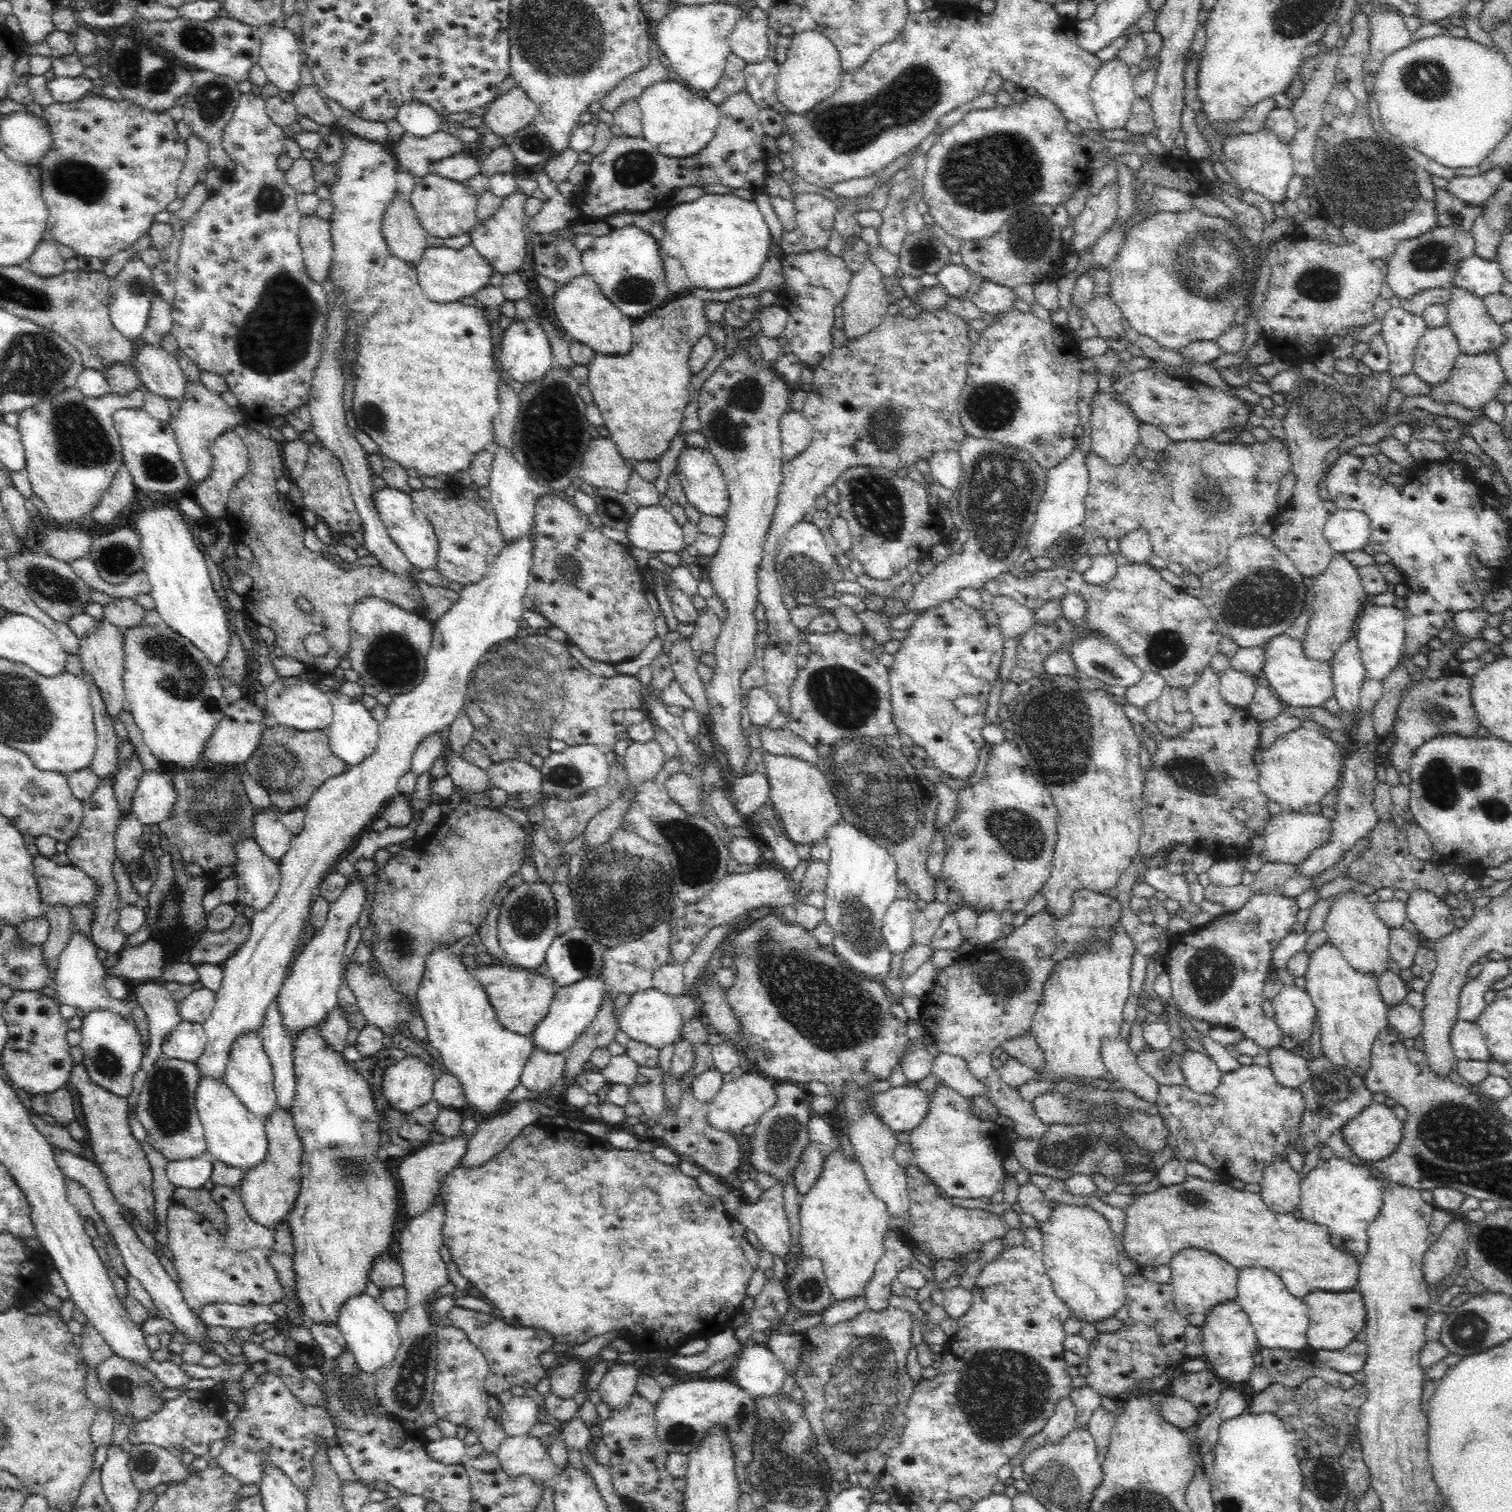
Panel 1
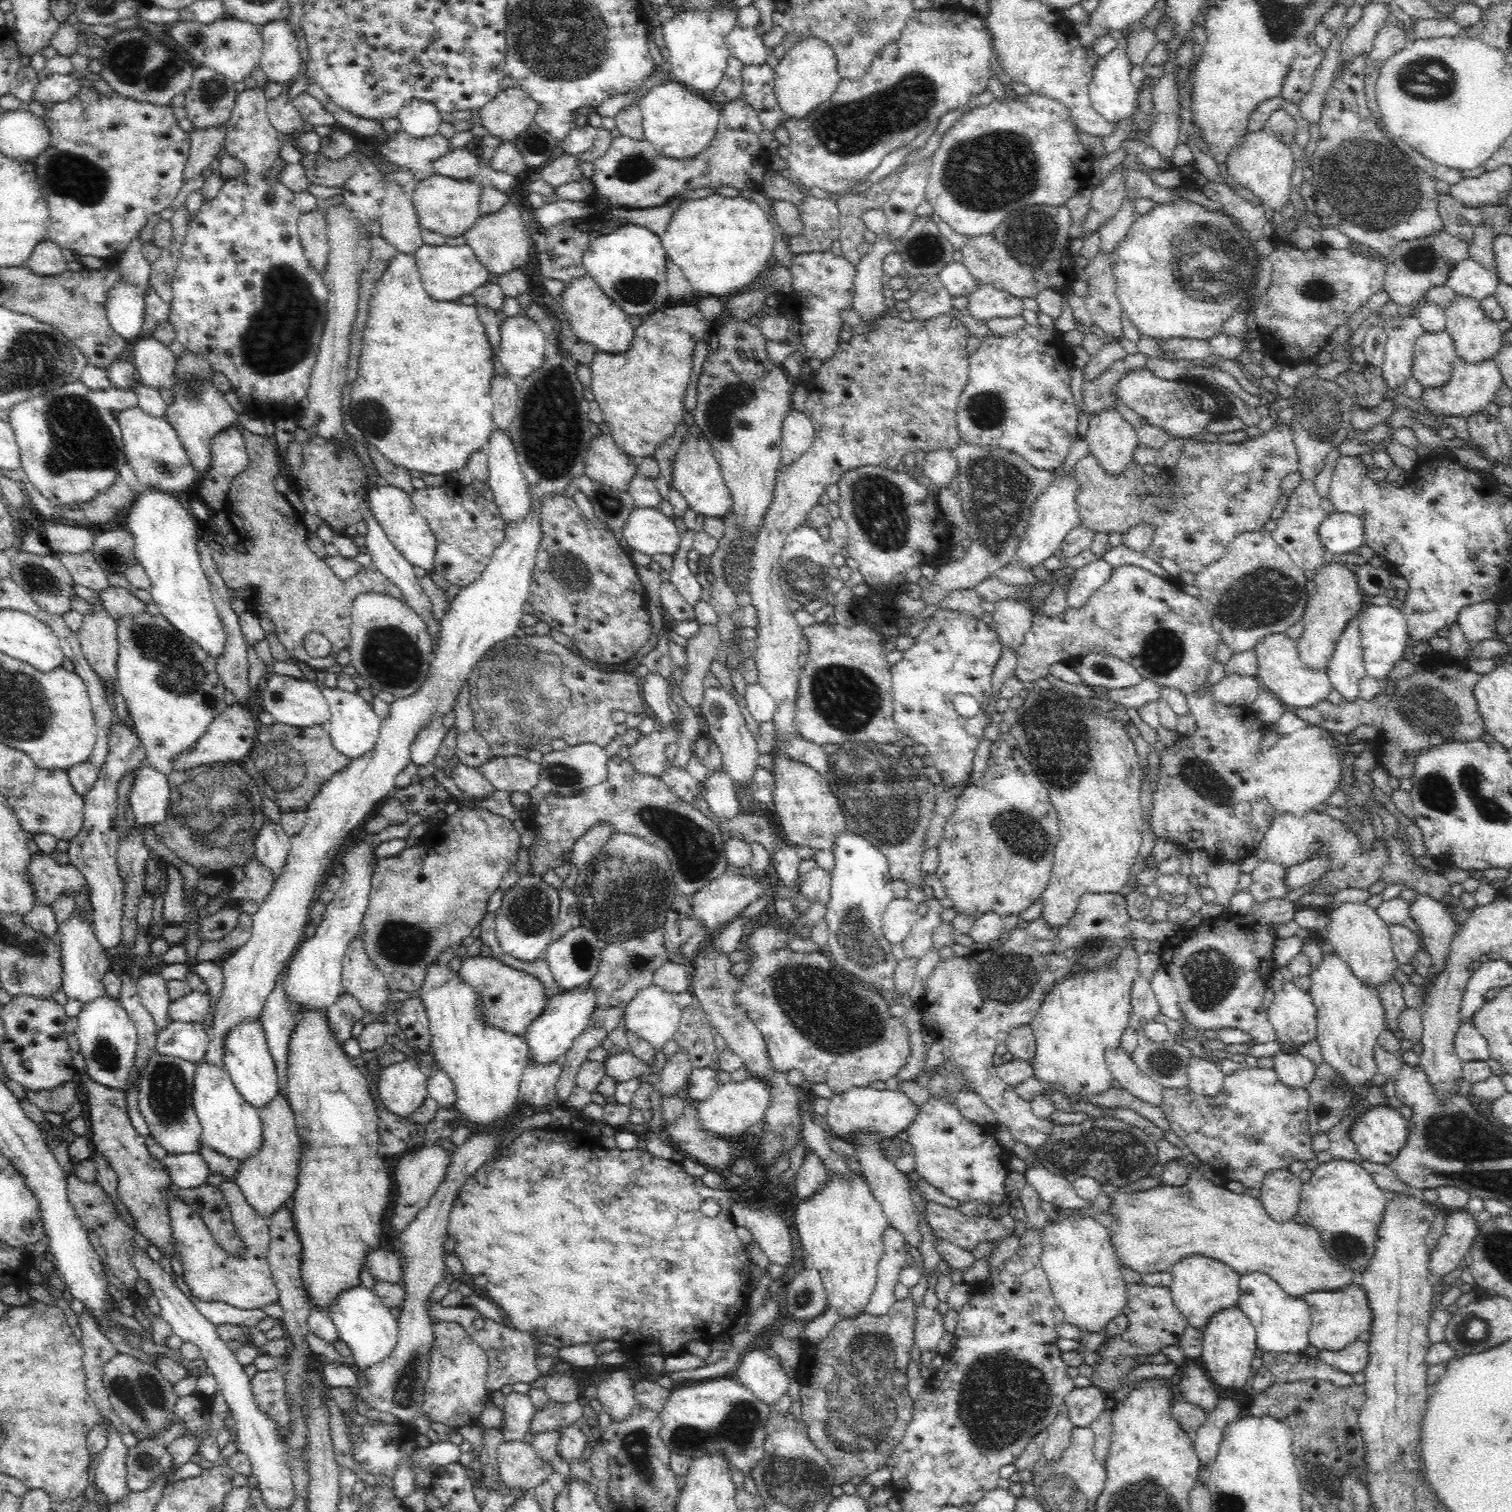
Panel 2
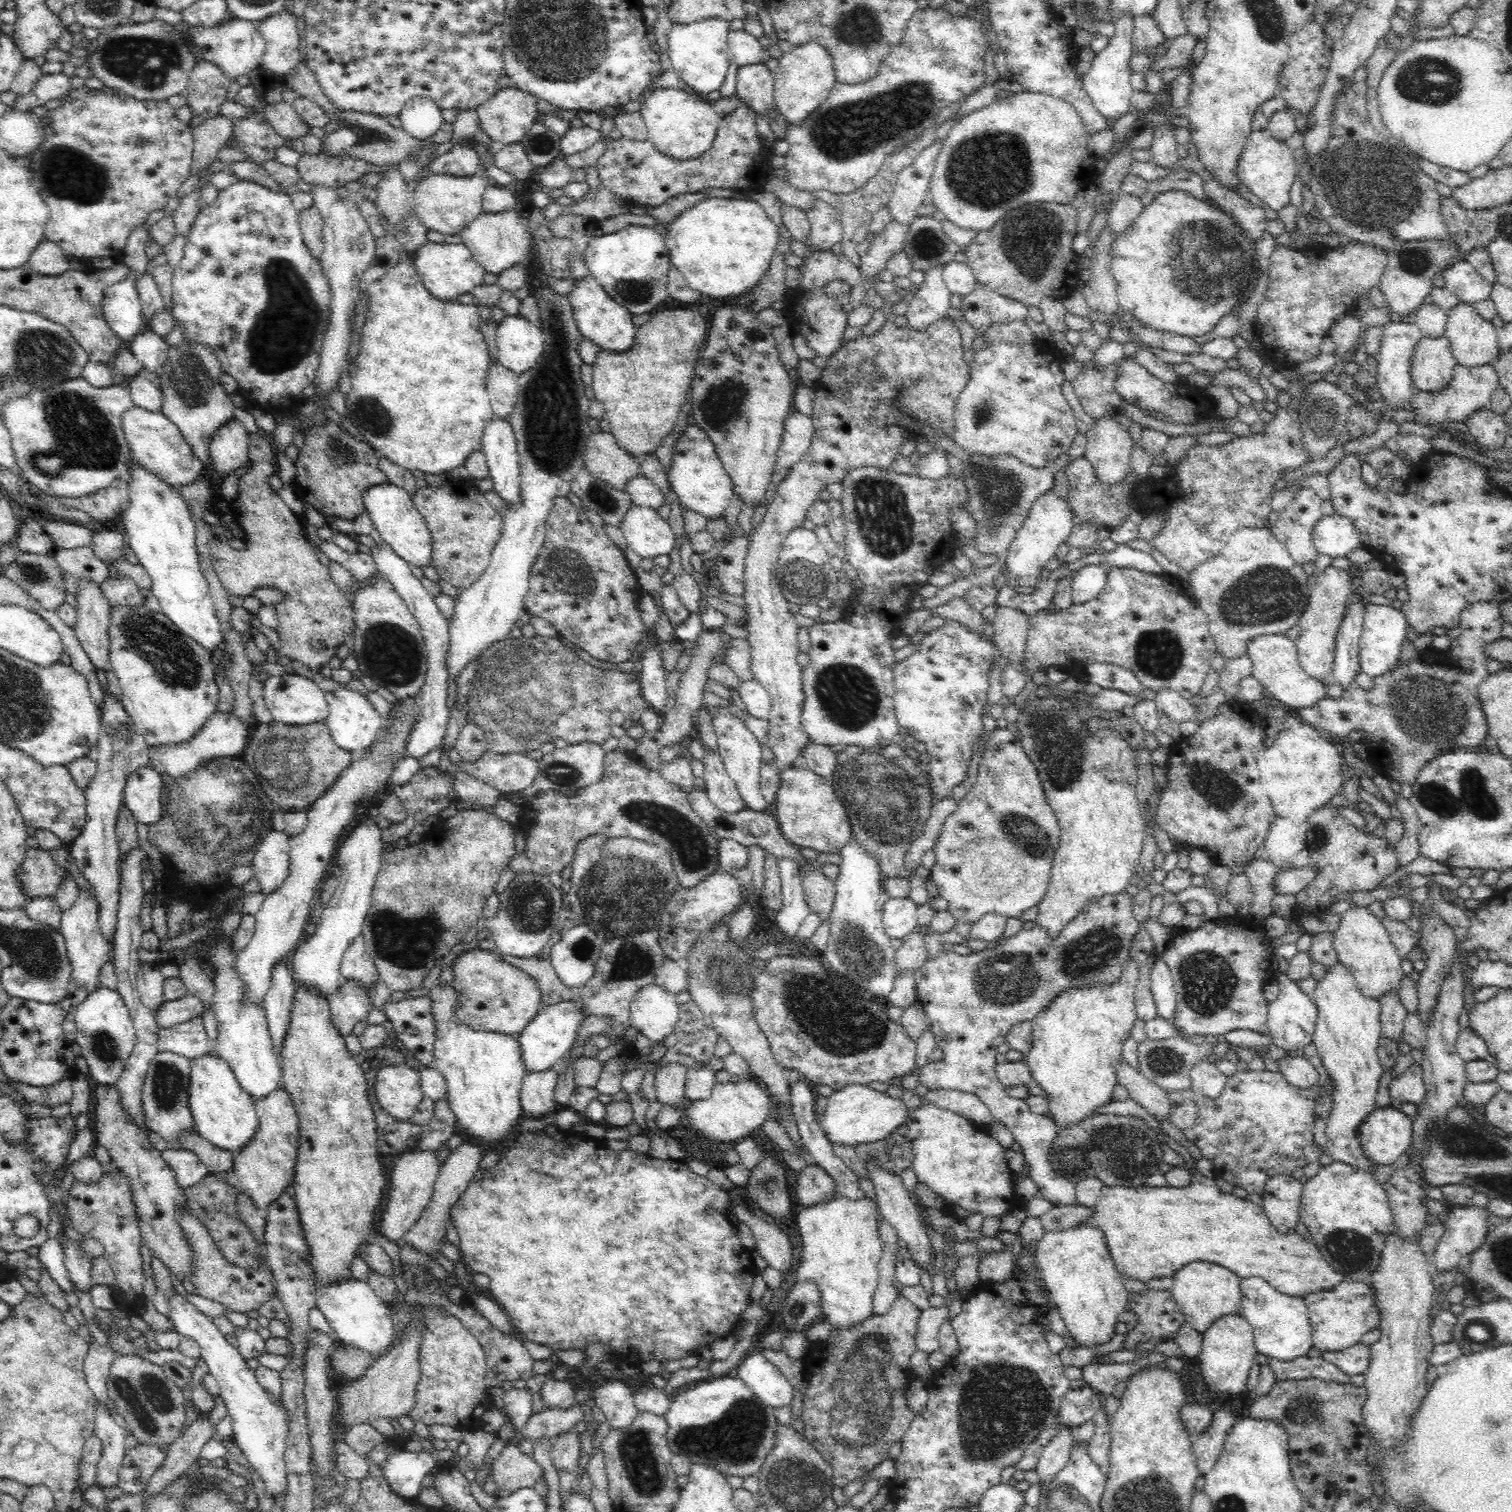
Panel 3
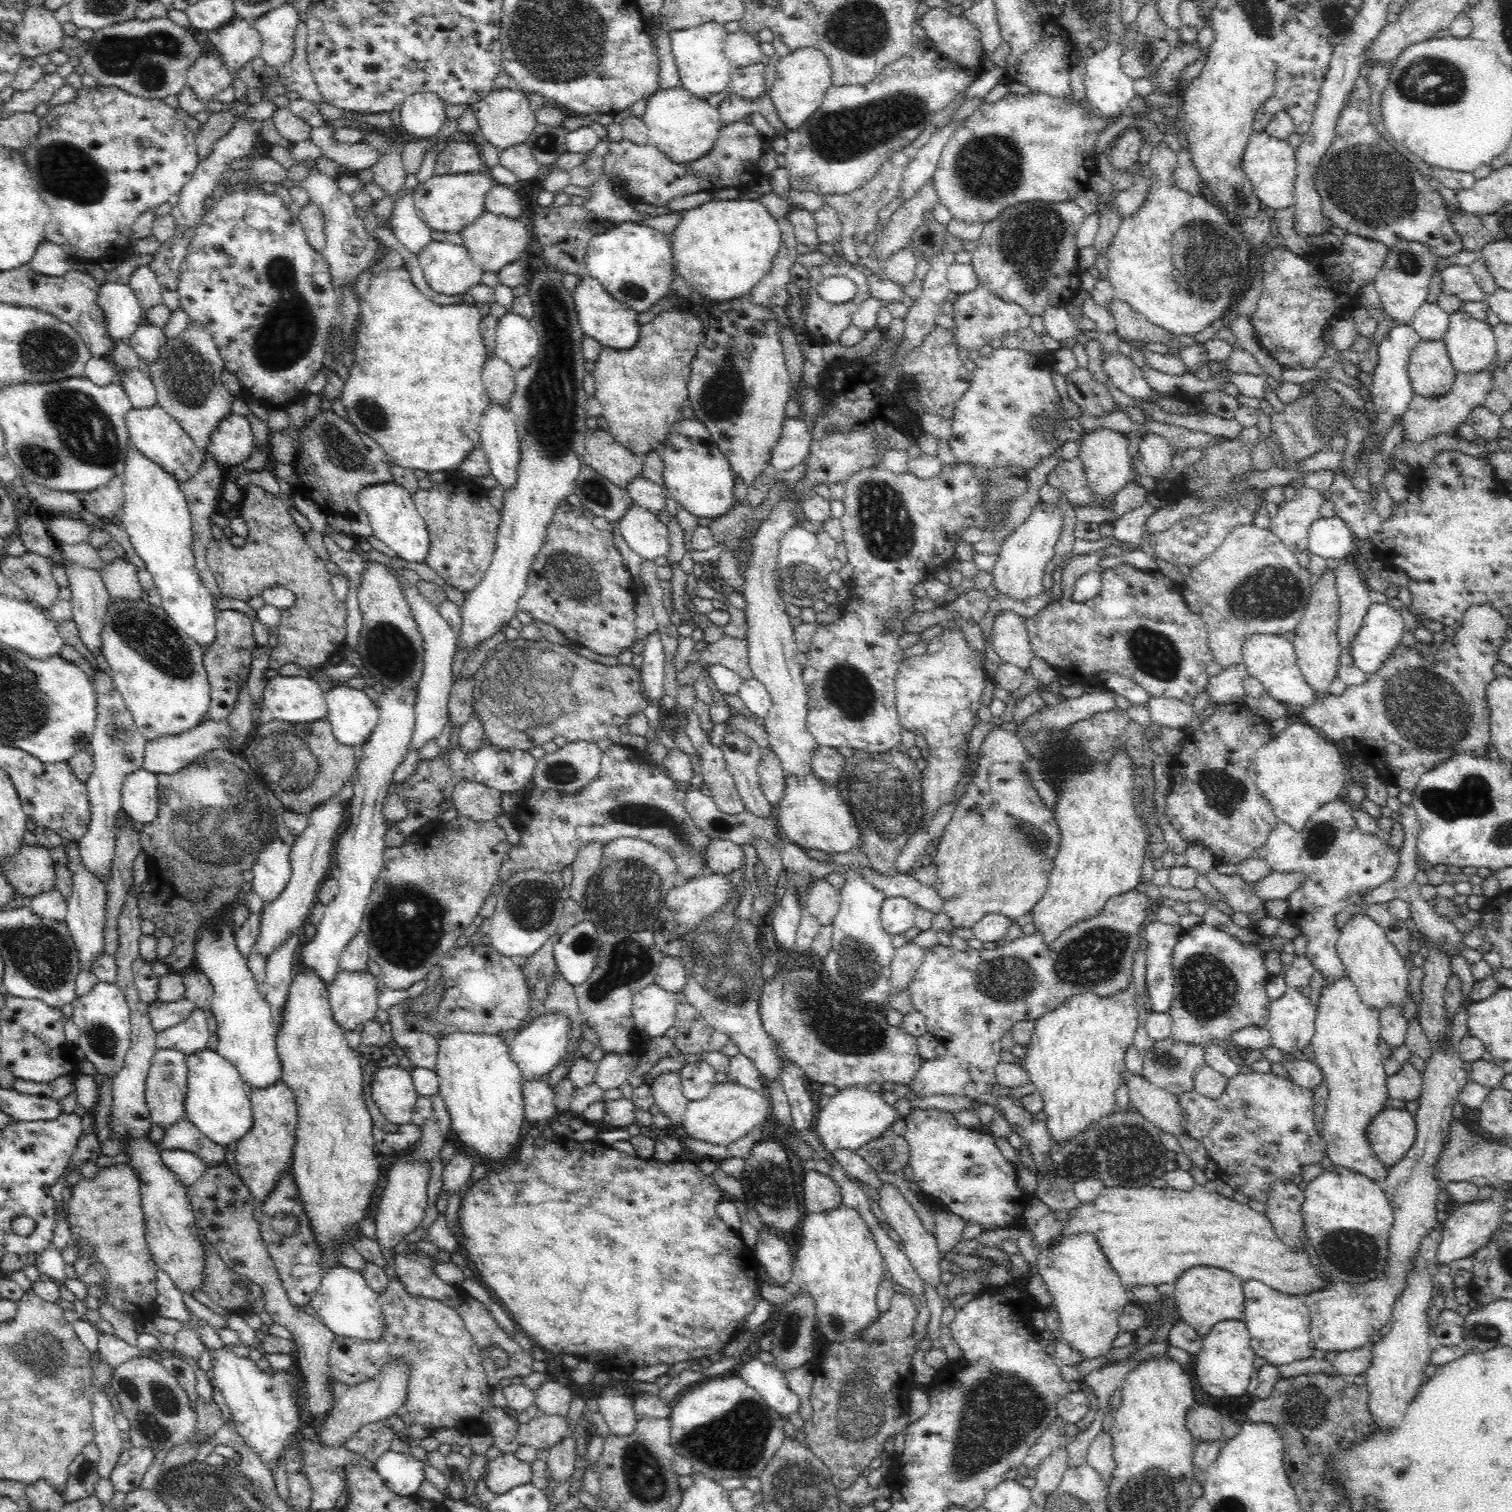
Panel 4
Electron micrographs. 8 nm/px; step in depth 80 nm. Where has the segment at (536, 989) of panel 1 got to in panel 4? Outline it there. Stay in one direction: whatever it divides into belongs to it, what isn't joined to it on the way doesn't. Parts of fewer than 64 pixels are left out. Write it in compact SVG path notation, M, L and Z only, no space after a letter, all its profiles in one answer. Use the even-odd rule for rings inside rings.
M462 942L448 956L437 961L444 977L444 996L430 1021L411 1017L417 1026L425 1026L432 1036L439 1039L446 1033L494 1033L516 1031L535 1010L532 989L517 960L501 956L491 945L474 945Z

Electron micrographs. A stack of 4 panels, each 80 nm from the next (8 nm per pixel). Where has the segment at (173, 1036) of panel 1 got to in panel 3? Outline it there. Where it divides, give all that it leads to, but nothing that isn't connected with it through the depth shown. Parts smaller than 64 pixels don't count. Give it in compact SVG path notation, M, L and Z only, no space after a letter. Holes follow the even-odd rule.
M202 1018L162 1028L157 1033L157 1049L159 1052L174 1052L196 1060L213 1051L213 1044L208 1040Z

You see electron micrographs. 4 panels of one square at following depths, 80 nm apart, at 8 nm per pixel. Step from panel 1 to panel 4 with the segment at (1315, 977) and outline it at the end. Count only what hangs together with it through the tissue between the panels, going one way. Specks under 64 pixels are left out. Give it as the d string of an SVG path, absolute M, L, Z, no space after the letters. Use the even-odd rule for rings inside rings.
M1346 974L1336 977L1320 990L1315 1034L1311 1044L1315 1054L1315 1064L1325 1078L1328 1089L1326 1111L1320 1137L1326 1143L1326 1156L1334 1166L1344 1166L1349 1170L1362 1172L1382 1184L1387 1170L1374 1158L1365 1139L1365 1128L1376 1113L1386 1108L1387 1075L1384 1071L1385 1059L1378 1051L1380 1038L1380 1012L1378 1008L1360 999L1354 981Z

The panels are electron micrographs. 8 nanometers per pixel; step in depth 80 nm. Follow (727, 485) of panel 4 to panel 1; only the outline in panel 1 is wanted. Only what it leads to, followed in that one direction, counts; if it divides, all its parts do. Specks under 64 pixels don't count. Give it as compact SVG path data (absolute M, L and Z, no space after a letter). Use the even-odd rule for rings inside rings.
M688 446L677 464L687 500L701 513L723 518L729 507L729 492L715 457L708 450Z

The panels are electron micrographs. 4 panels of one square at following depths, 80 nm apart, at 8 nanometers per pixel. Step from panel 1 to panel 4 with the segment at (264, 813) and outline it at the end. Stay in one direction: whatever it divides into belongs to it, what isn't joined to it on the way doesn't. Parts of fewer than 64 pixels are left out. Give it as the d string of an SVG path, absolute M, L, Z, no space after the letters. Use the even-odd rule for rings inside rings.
M272 837L256 854L251 871L254 874L253 891L266 902L272 902L291 878L291 847Z

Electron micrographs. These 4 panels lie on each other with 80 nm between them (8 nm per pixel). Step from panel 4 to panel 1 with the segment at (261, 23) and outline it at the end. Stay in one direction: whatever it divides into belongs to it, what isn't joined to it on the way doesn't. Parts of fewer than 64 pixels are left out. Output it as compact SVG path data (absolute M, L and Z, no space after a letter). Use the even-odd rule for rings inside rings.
M271 27L261 38L259 65L268 82L273 82L281 92L294 94L300 88L300 74L304 65L303 46L294 33L285 27Z

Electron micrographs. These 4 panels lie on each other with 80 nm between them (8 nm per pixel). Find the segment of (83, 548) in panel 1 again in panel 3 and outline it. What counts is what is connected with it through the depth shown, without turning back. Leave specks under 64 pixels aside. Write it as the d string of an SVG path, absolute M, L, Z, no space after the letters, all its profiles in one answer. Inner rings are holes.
M58 519L56 522L50 522L46 528L44 528L44 533L50 537L50 541L58 548L58 550L75 550L83 547L91 547L93 540L93 533L86 528L84 525L76 526L76 524L58 524Z

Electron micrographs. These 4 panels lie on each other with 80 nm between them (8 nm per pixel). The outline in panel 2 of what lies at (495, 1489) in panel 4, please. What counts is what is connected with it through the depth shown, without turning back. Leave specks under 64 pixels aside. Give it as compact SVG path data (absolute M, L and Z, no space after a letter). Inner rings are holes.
M523 1439L502 1441L497 1447L497 1459L500 1481L523 1490L534 1490L555 1472L552 1465L538 1456L534 1444Z

